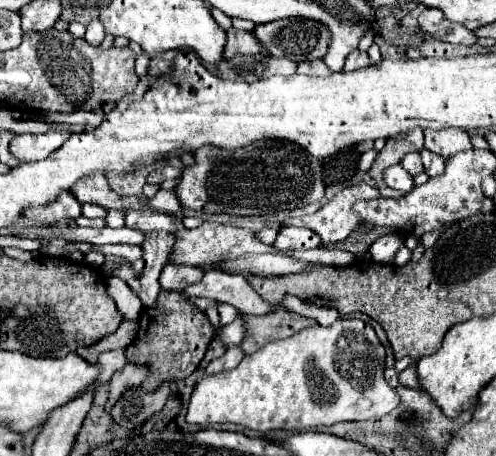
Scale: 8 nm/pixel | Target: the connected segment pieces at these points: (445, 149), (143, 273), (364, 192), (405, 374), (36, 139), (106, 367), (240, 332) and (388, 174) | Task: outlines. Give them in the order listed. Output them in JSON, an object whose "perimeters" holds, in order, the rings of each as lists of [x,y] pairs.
{"perimeters":[[[[440,129],[440,131],[424,131],[424,147],[444,159],[472,149],[470,137],[462,129]]],[[[152,231],[148,233],[142,251],[144,257],[140,261],[122,261],[118,269],[114,269],[110,275],[124,279],[130,289],[140,297],[144,307],[152,307],[156,303],[156,295],[160,293],[158,277],[168,263],[172,247],[172,235],[166,231]]],[[[360,183],[356,187],[340,191],[332,201],[328,201],[316,213],[298,219],[286,219],[282,225],[308,227],[322,237],[324,245],[344,241],[360,225],[358,215],[352,211],[352,203],[356,203],[358,199],[376,199],[376,197],[380,197],[380,191],[376,187]]],[[[414,361],[400,373],[400,383],[402,383],[404,387],[410,387],[410,389],[420,389],[418,377],[416,377],[416,363],[414,363]]],[[[50,131],[50,133],[38,133],[38,135],[16,135],[10,141],[10,153],[26,163],[26,161],[40,161],[46,159],[52,151],[56,151],[66,139],[70,137],[70,133],[60,133],[60,131]]],[[[116,349],[116,351],[108,351],[108,353],[102,353],[98,363],[102,365],[102,373],[98,377],[98,385],[104,385],[110,381],[112,373],[122,369],[126,365],[126,355],[124,355],[124,349]]],[[[234,319],[230,325],[220,327],[218,329],[218,339],[222,339],[222,345],[226,349],[238,345],[244,339],[244,323],[240,319]]],[[[392,165],[384,171],[384,181],[390,189],[396,189],[400,193],[410,193],[412,187],[414,187],[414,181],[412,181],[412,175],[408,175],[404,171],[402,165]]]]}

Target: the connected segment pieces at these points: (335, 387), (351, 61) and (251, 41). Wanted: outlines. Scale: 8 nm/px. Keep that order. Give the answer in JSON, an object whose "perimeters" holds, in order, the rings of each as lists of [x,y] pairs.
{"perimeters":[[[[336,319],[334,325],[306,327],[300,333],[272,341],[264,349],[246,355],[242,363],[226,373],[206,375],[192,391],[186,421],[196,425],[208,423],[236,423],[254,431],[268,429],[296,429],[308,431],[340,421],[376,419],[400,403],[398,393],[384,381],[384,347],[374,329],[360,319]]],[[[352,51],[346,59],[346,65],[344,65],[344,71],[356,71],[356,69],[362,69],[362,67],[368,67],[370,65],[370,59],[368,59],[368,53],[360,53],[360,51]]],[[[230,29],[230,31],[226,31],[226,35],[228,35],[228,43],[224,49],[224,59],[232,59],[234,55],[256,55],[256,53],[260,53],[260,43],[256,43],[252,33]]]]}

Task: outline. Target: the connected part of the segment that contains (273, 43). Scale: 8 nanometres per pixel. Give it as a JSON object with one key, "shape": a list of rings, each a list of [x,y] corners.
{"shape":[[[278,19],[254,27],[254,37],[272,57],[286,57],[296,63],[322,59],[328,49],[328,29],[312,19]]]}

